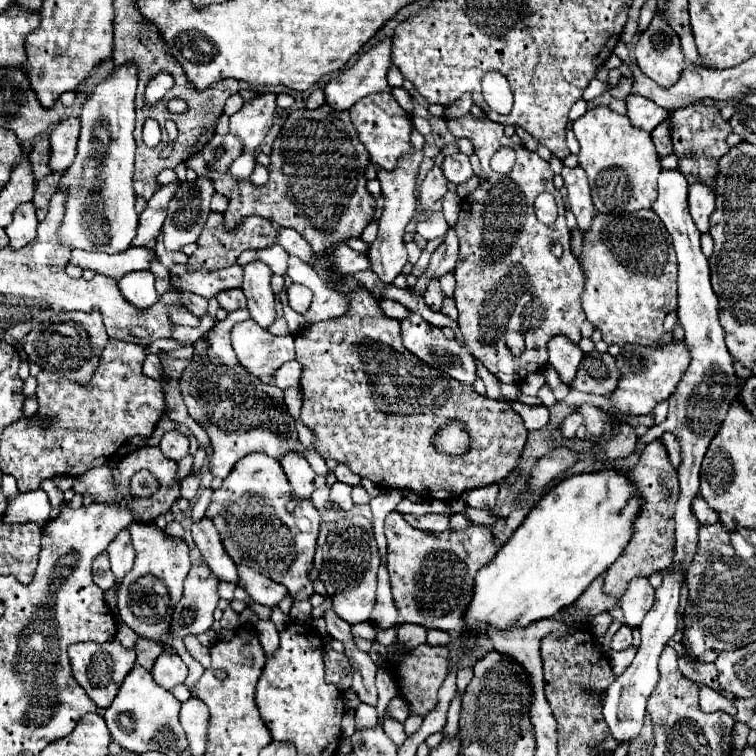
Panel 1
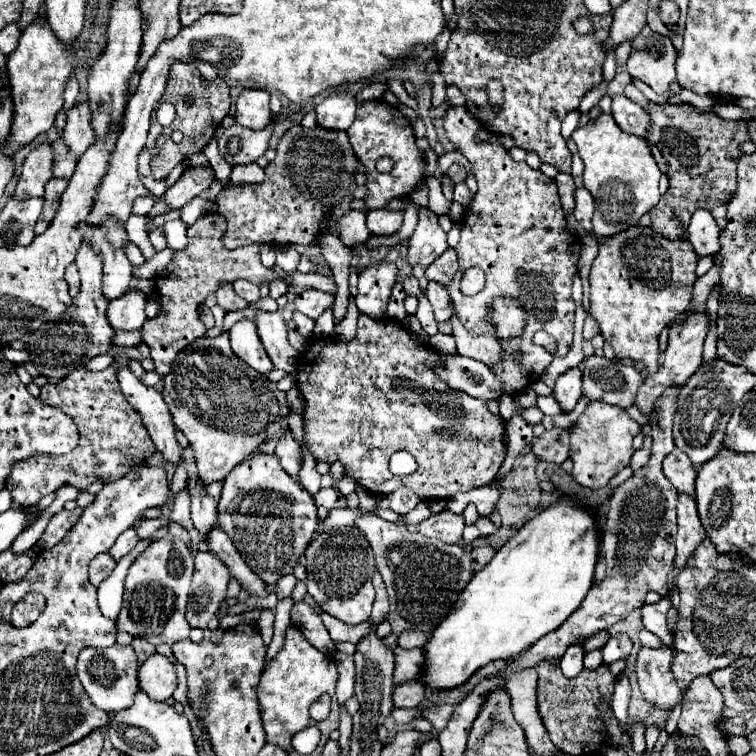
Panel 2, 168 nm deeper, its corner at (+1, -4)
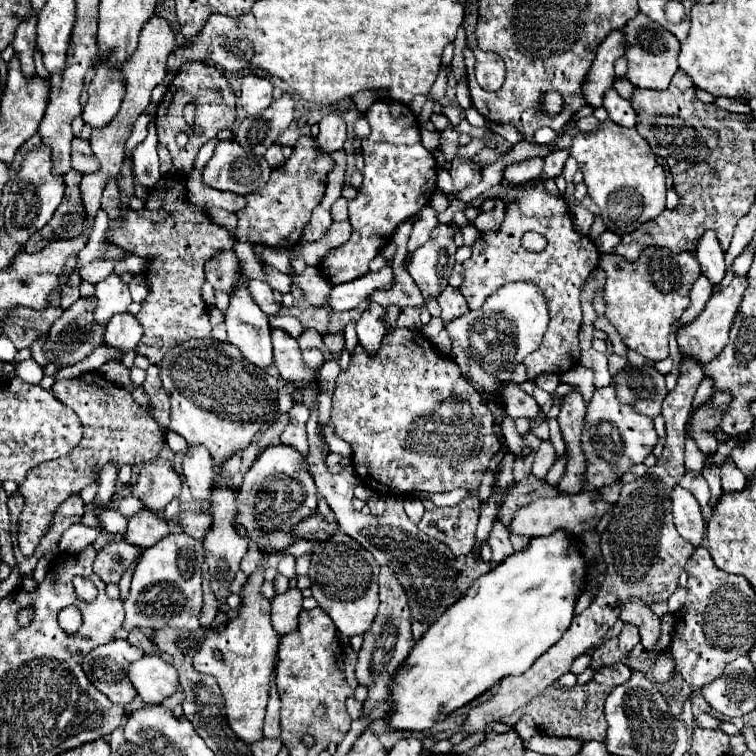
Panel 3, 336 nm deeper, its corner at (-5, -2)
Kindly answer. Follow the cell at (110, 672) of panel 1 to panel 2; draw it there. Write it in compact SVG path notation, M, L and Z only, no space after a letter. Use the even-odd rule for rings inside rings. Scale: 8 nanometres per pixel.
M113 644L109 648L85 648L77 660L77 676L93 700L93 704L105 712L119 712L133 704L137 688L137 654L131 646Z

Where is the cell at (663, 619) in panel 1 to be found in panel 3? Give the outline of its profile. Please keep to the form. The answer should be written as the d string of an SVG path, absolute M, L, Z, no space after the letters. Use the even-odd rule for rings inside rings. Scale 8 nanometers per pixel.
M677 486L671 492L673 498L673 520L677 526L677 532L691 542L693 546L699 546L705 538L705 518L701 514L701 506L695 500L695 496L681 486Z

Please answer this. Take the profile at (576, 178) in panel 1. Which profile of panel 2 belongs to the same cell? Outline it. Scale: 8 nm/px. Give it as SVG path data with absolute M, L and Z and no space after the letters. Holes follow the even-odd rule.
M581 188L581 190L577 190L575 192L575 202L577 202L577 206L575 206L575 218L577 218L577 222L587 230L587 232L591 232L591 216L593 216L593 198L589 196L589 192L585 192L585 188Z

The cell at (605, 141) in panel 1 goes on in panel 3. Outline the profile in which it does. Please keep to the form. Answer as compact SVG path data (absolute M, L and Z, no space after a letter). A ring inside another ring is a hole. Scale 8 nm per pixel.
M605 120L593 132L579 132L569 150L585 174L583 182L587 184L589 196L601 210L607 230L623 236L663 212L667 192L665 170L657 162L649 142L641 138L637 130L621 128L611 120Z

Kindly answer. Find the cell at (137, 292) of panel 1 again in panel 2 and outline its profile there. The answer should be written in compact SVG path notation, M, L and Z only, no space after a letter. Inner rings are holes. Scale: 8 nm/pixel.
M129 290L117 302L109 302L109 308L107 308L109 326L113 330L141 330L147 318L145 302L147 302L147 296L137 290Z

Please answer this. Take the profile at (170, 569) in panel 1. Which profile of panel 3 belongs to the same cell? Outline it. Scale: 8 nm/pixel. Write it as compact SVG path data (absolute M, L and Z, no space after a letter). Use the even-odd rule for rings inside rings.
M169 534L159 540L155 546L147 548L131 580L129 596L125 604L125 622L127 630L141 628L161 630L161 628L181 628L181 630L199 630L199 612L203 604L201 596L201 562L203 562L203 542L191 538L189 534Z

